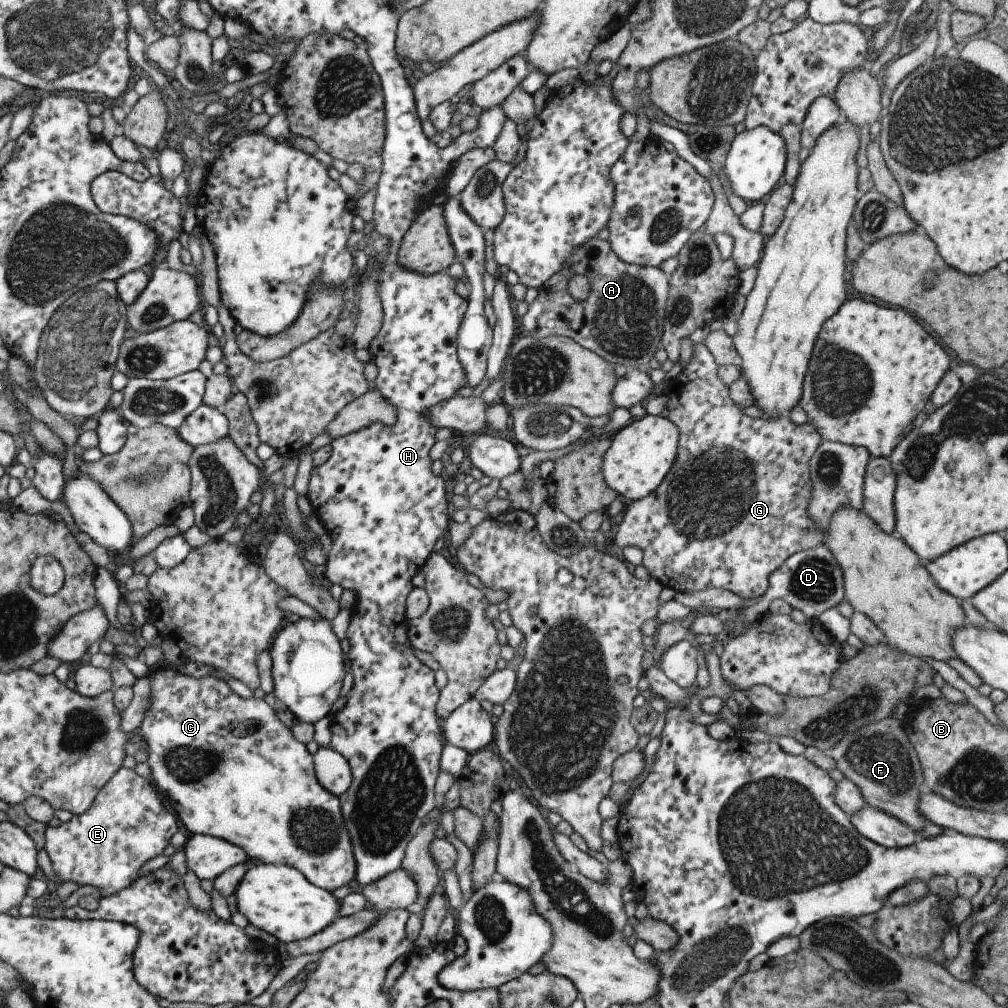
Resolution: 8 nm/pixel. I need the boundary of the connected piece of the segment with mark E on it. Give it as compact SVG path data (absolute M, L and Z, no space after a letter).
M120 767L101 787L83 814L73 815L68 822L57 827L45 826L43 850L51 862L55 883L75 882L79 886L87 884L99 888L101 897L109 896L132 884L139 874L139 868L165 850L171 836L177 832L177 825L175 813L166 803L163 804L163 798L153 783L135 774L133 769Z

